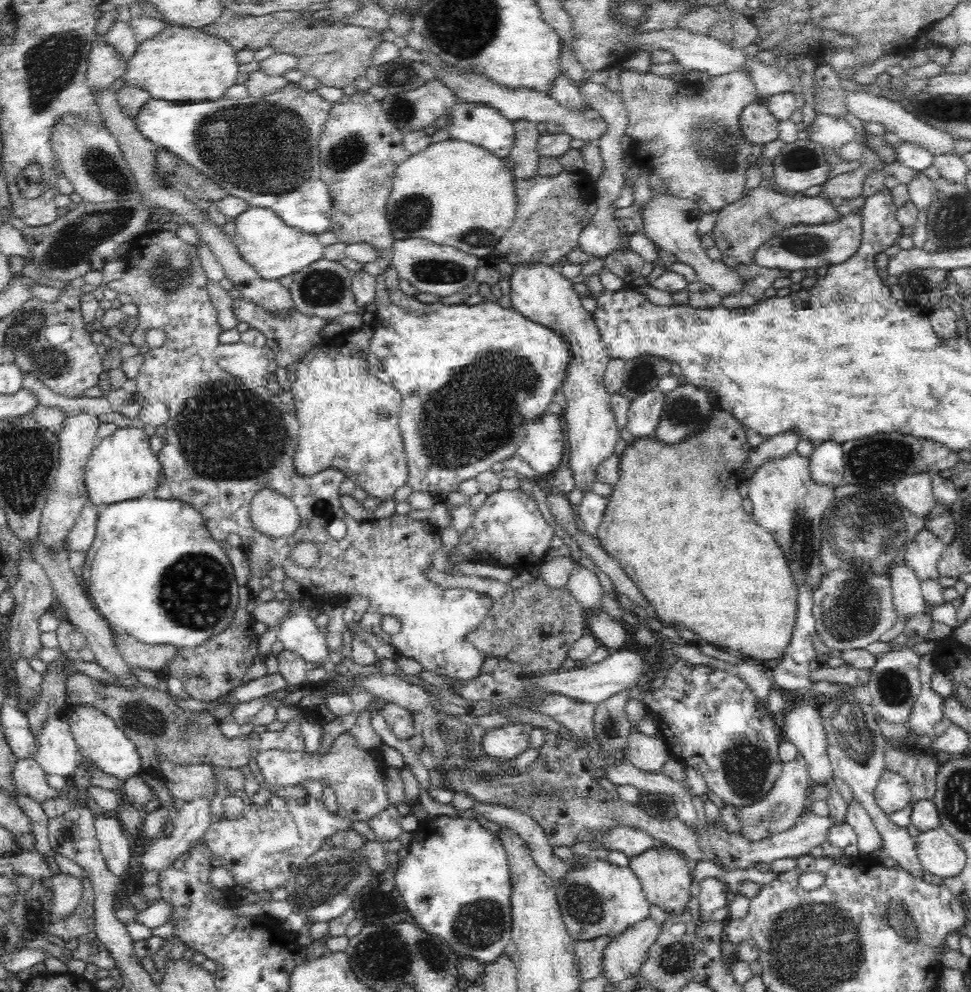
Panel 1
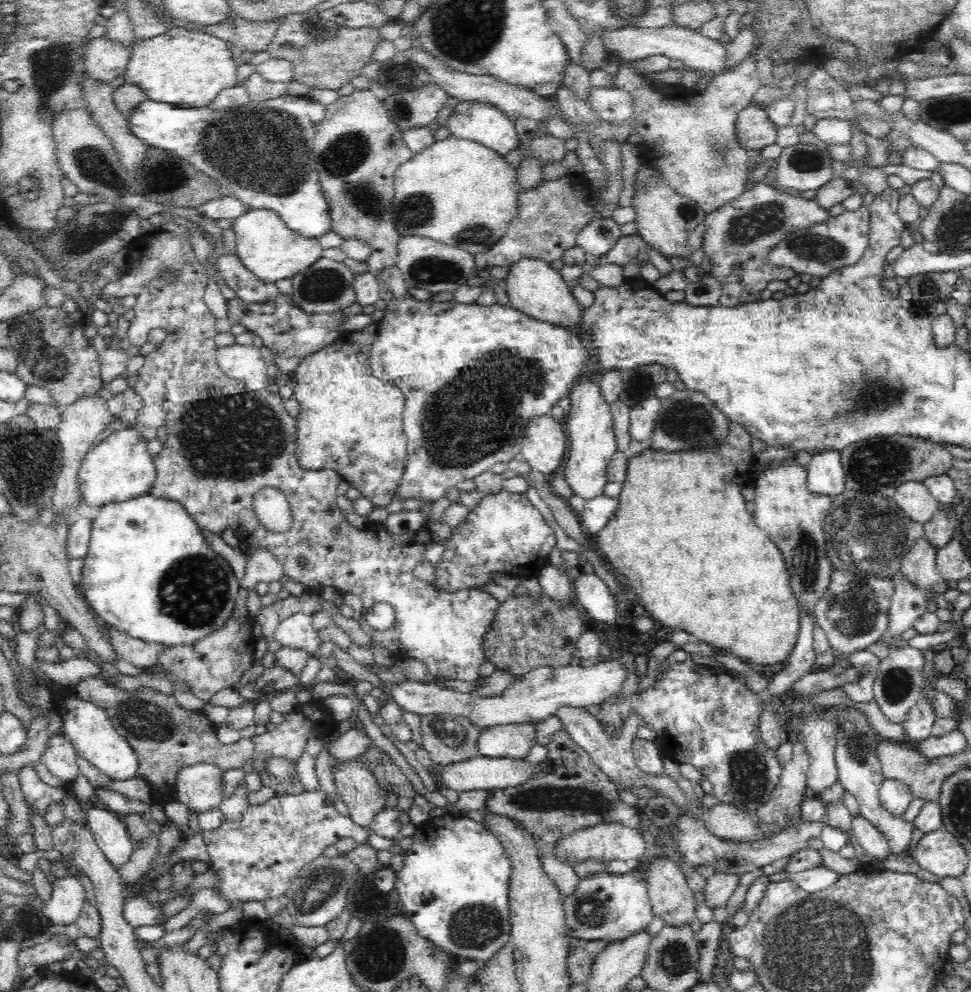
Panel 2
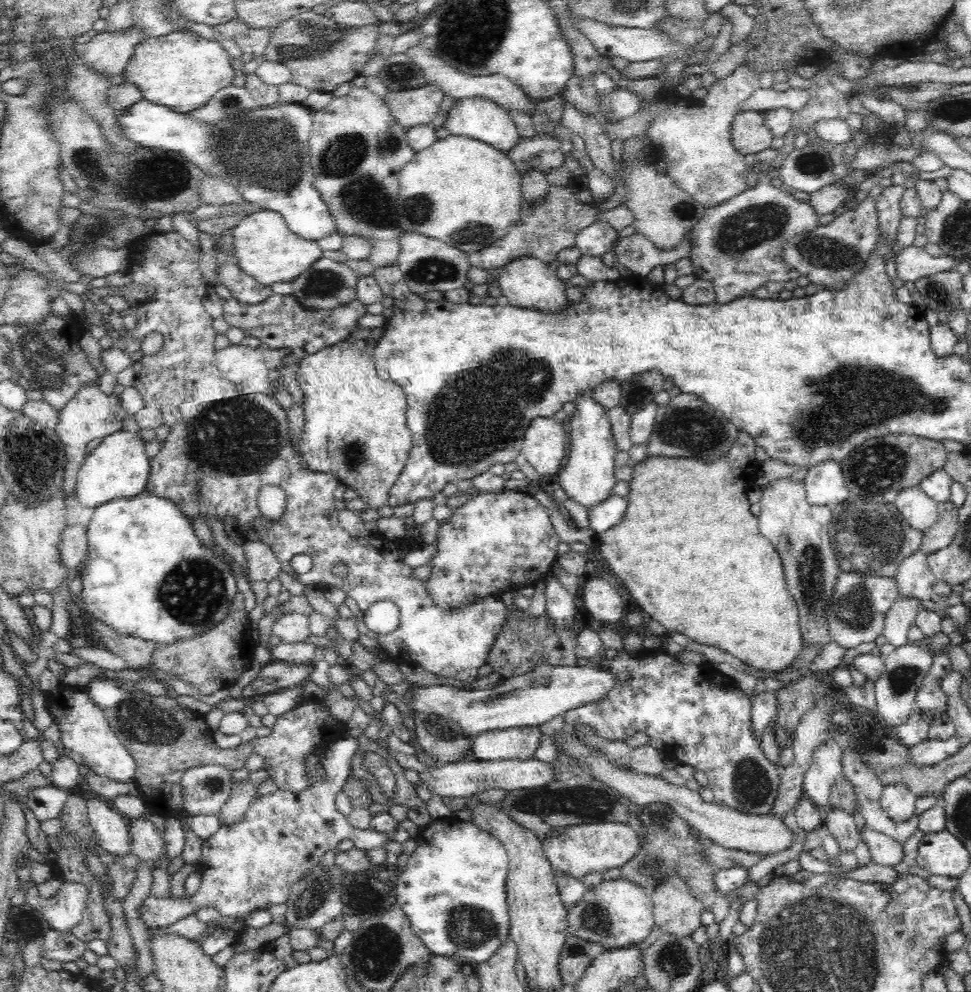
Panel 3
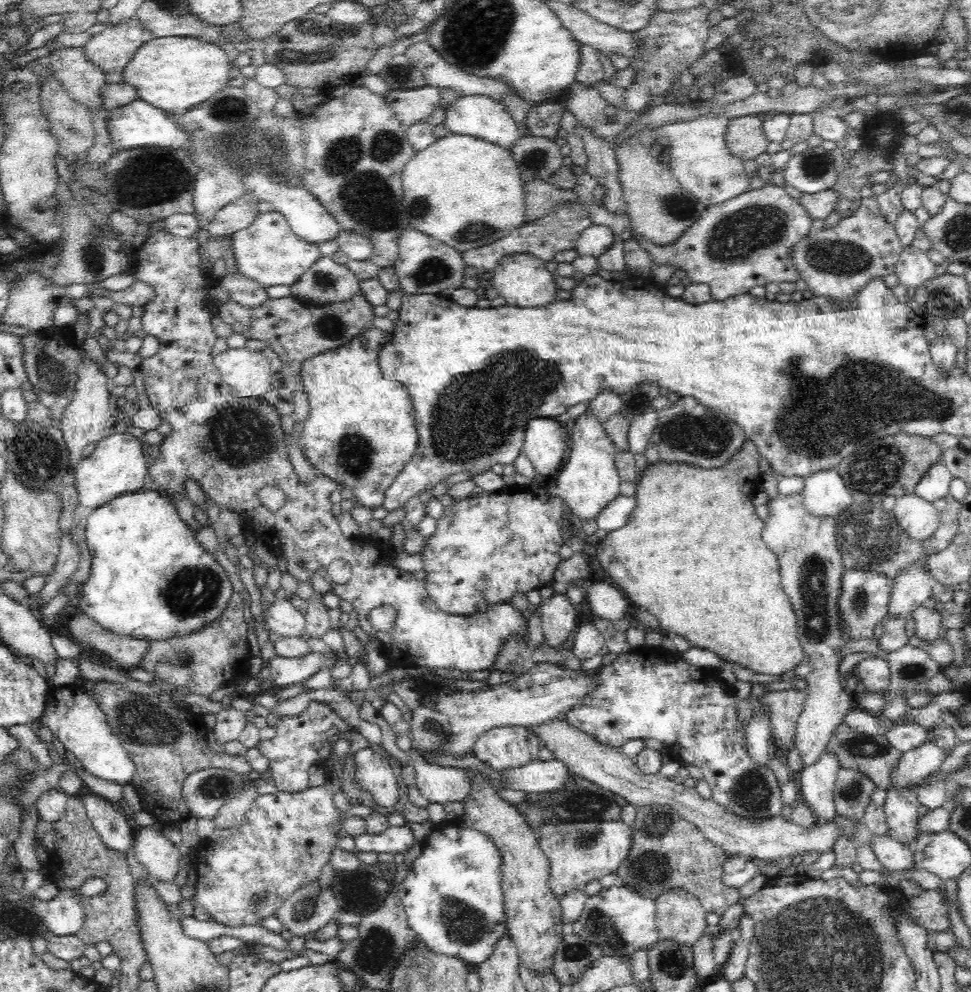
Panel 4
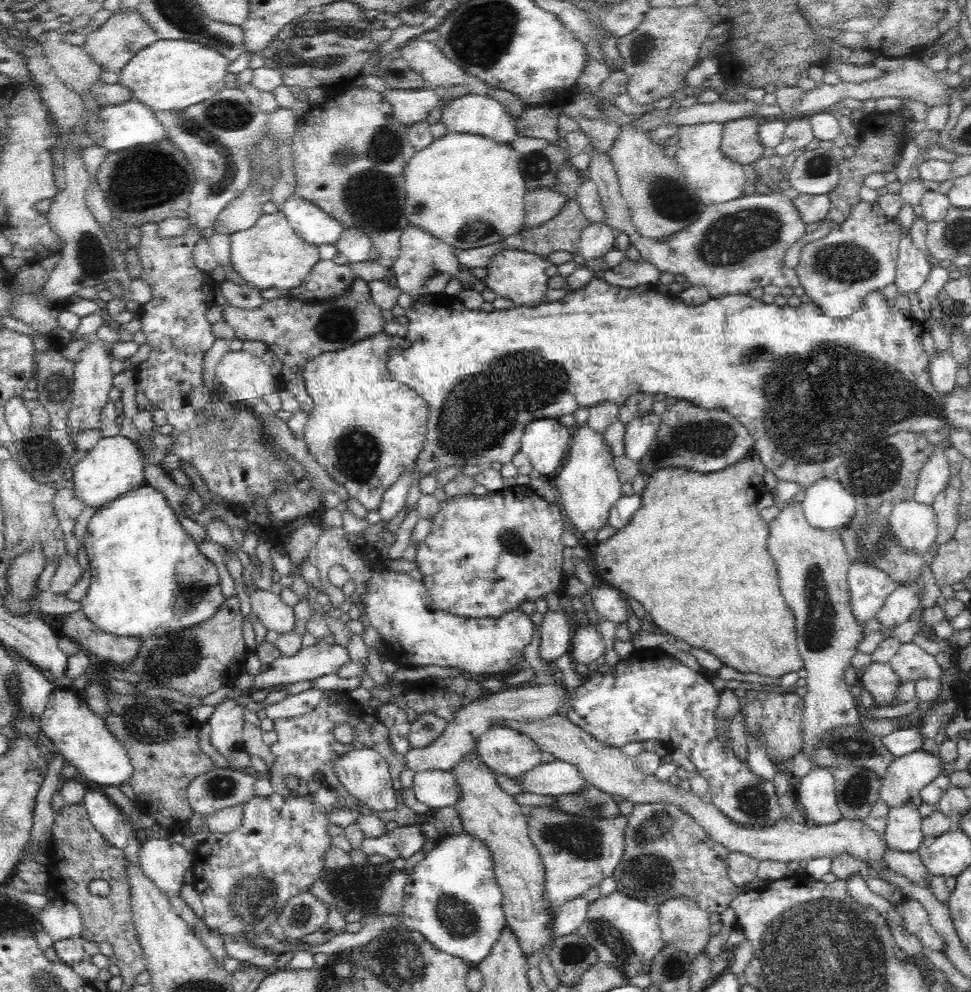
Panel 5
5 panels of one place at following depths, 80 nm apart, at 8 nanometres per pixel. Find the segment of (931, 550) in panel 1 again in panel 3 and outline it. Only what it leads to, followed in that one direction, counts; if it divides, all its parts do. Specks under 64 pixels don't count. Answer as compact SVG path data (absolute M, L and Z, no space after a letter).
M918 549L916 554L904 558L893 577L899 591L898 598L914 598L919 602L930 600L945 606L953 592L952 586L937 579L929 568L928 556Z

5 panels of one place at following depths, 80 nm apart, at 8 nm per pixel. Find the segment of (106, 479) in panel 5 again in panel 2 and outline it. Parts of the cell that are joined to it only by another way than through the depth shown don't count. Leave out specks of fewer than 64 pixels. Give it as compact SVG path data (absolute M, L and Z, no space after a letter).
M123 427L90 449L78 476L82 502L100 508L112 501L130 500L148 496L156 476L156 465L146 449L148 440L133 427Z

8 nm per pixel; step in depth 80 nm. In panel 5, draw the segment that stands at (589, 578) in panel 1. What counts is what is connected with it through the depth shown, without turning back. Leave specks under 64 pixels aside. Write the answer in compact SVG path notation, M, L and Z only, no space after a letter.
M598 586L590 592L594 608L599 617L615 623L616 625L627 622L629 606L620 591L609 586Z

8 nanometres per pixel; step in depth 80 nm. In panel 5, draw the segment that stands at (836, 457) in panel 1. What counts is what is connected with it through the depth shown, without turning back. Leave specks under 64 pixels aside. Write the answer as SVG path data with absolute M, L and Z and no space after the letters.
M837 477L820 479L808 490L802 492L800 498L805 517L814 529L840 532L848 530L847 524L854 516L856 502L854 495L844 490L842 483Z

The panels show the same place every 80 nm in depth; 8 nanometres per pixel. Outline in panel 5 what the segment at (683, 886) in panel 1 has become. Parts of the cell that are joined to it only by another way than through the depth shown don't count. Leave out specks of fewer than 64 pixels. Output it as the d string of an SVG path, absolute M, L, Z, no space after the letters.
M688 898L665 900L657 909L665 944L686 952L694 960L711 937L709 913Z

